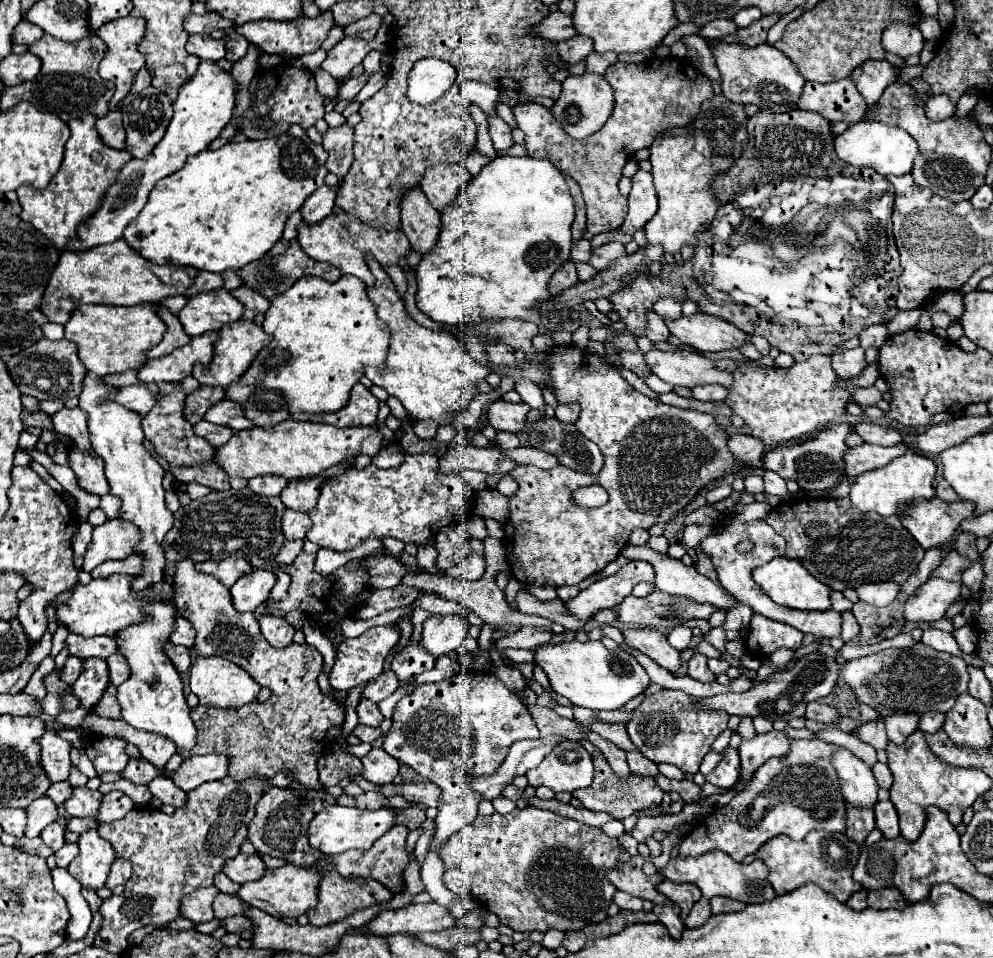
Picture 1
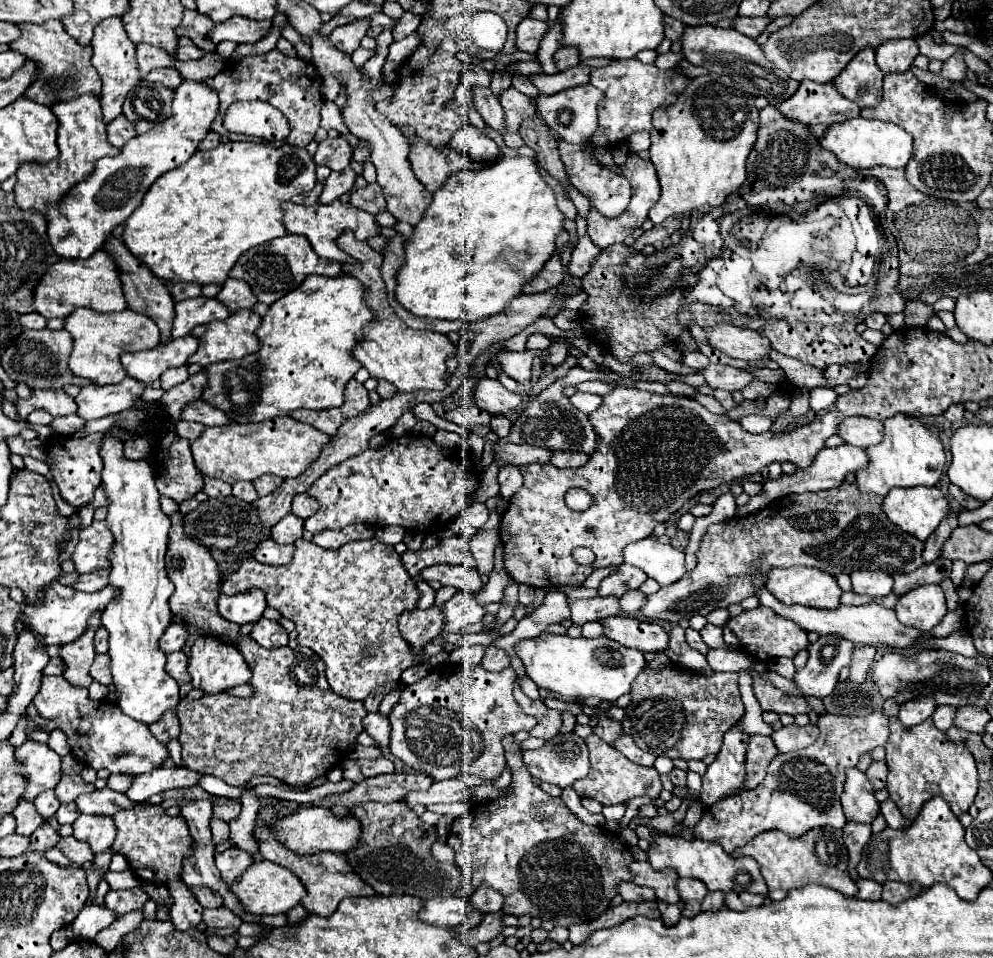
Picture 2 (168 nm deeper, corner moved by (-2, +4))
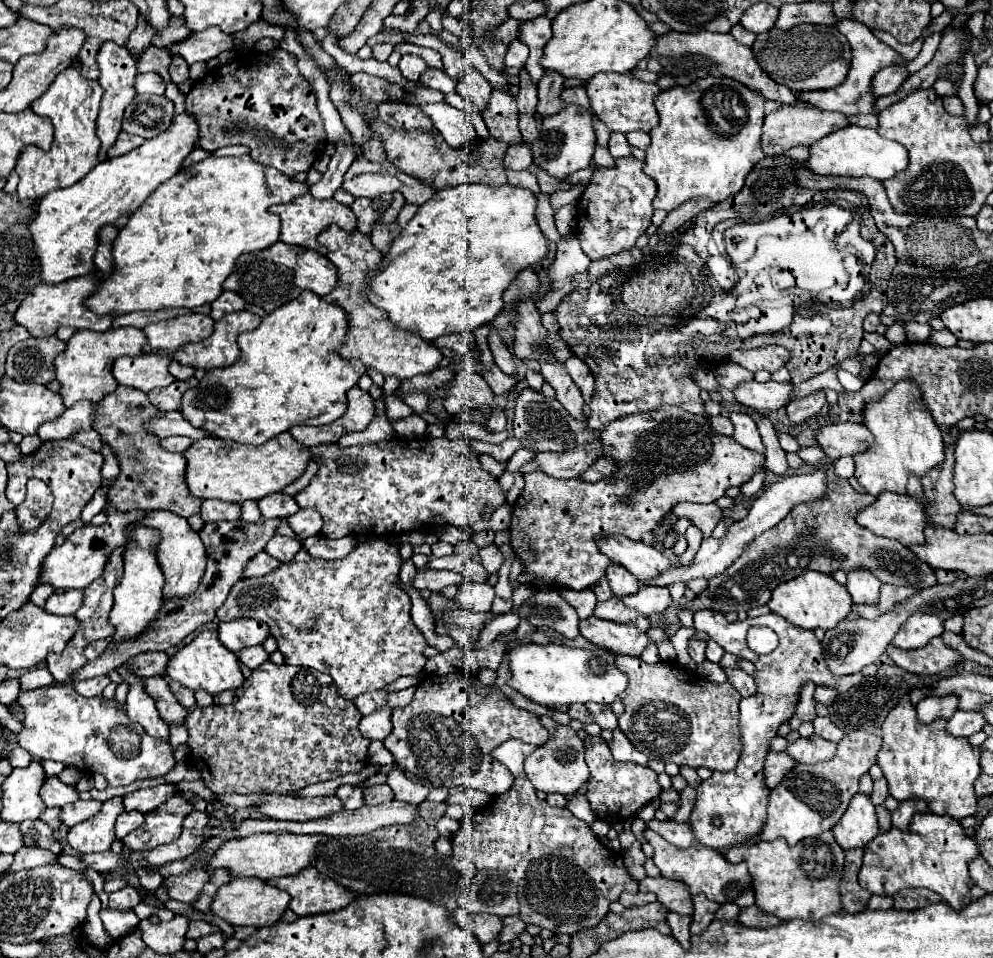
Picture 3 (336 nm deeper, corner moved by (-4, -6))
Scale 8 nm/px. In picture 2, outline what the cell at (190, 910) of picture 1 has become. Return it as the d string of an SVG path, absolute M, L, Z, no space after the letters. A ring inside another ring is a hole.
M170 879L166 889L172 895L174 903L170 909L170 921L176 931L194 929L202 921L202 905L194 901L194 895L188 891L182 879Z

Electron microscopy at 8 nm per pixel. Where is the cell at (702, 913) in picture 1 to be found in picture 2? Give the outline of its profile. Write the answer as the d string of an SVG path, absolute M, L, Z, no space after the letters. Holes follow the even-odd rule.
M708 893L702 903L702 911L716 911L724 905L724 893Z

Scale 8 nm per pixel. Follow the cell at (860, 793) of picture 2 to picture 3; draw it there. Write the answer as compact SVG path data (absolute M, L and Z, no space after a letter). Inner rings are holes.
M864 793L852 797L852 803L832 833L842 849L864 847L868 841L872 841L878 835L878 821L870 797Z

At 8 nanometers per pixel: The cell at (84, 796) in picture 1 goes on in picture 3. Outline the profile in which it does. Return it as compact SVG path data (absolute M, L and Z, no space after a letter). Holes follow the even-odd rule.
M48 777L40 791L46 807L64 807L80 799L78 791L72 785L64 785L58 777Z

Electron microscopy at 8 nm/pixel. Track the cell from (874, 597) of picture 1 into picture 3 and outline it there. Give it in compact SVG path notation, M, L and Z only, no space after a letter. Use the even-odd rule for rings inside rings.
M852 571L848 573L846 587L856 605L876 605L882 583L868 571Z

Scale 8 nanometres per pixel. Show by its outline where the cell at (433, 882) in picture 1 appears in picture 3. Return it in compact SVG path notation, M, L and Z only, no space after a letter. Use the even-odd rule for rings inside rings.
M464 671L424 677L410 705L404 709L392 709L392 725L394 729L384 739L384 747L394 755L396 763L406 773L428 781L432 787L486 785L486 791L496 791L496 795L508 791L514 779L512 773L498 759L492 757L492 749L508 739L520 739L532 745L544 745L548 741L548 731L540 725L534 713L514 707L496 685L490 685L488 695L480 695L476 691L476 677L472 673L464 675Z

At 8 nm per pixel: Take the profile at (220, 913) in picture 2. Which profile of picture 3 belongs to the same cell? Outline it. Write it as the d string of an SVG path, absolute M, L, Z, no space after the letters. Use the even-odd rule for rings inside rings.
M192 921L190 929L188 929L188 939L200 939L200 937L212 935L216 931L220 931L218 925L212 925L208 921Z

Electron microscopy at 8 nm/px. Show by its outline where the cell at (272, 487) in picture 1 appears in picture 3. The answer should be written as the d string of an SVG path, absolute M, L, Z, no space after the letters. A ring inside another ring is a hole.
M272 493L266 495L264 499L258 501L258 507L262 511L262 517L272 519L272 517L288 517L292 513L296 513L300 507L294 501L294 497L286 495L286 493Z

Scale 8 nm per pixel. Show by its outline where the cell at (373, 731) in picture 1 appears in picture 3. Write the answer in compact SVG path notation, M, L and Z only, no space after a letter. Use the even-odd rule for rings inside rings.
M382 707L360 721L360 733L370 741L384 741L392 731L390 707Z

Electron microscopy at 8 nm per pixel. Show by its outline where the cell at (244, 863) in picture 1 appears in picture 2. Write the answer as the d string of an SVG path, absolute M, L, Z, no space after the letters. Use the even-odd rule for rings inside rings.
M230 847L228 851L216 855L216 867L218 867L220 877L222 877L224 883L230 883L238 875L242 875L252 861L254 859L246 851L242 851L238 847Z

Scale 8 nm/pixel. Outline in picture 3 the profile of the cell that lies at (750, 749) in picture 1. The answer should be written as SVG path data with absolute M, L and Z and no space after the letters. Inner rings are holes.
M812 735L808 739L800 737L788 745L786 753L796 759L796 763L818 763L830 759L836 753L836 743L820 739L818 735Z

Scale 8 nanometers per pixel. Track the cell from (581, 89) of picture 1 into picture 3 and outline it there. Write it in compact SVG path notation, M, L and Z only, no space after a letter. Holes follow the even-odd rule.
M574 103L564 105L562 111L556 115L544 117L542 121L542 131L536 143L532 143L532 155L534 155L534 165L540 169L548 171L550 175L562 179L572 171L586 169L592 163L592 155L596 149L596 133L594 133L594 115Z

